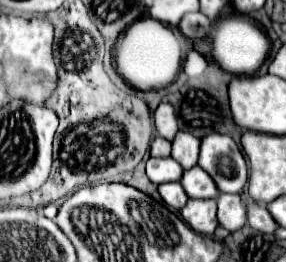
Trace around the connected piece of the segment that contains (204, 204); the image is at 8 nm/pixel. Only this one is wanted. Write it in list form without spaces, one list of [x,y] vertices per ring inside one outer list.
[[[190,199],[184,209],[180,211],[184,221],[198,233],[202,235],[214,235],[218,227],[218,217],[216,217],[216,201],[214,199]]]

